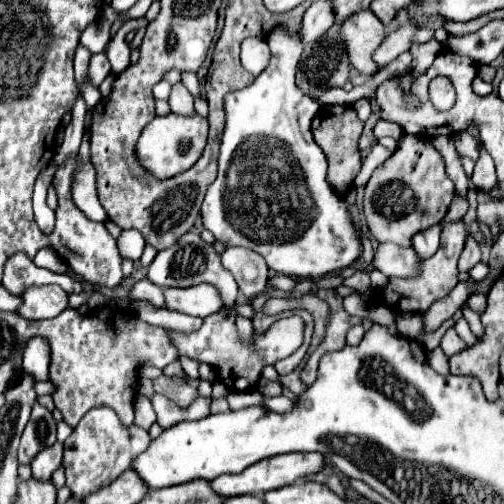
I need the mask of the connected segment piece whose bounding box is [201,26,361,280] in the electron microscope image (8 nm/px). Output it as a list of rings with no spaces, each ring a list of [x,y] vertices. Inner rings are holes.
[[[281,26],[267,36],[267,42],[271,48],[269,66],[253,84],[249,84],[249,88],[241,88],[225,96],[225,130],[221,134],[219,170],[217,178],[207,186],[201,218],[203,226],[225,248],[241,246],[253,250],[265,258],[269,270],[295,280],[315,280],[351,266],[361,254],[361,240],[345,200],[339,198],[325,180],[327,160],[311,136],[311,120],[319,110],[319,102],[305,96],[295,84],[303,44],[297,40],[297,34],[291,36]],[[293,138],[303,138],[303,158],[291,150],[291,146],[295,146],[291,144]]]

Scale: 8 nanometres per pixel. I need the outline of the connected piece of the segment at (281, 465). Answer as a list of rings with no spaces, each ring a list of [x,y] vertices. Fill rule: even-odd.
[[[289,452],[289,454],[281,454],[281,456],[273,456],[269,460],[261,460],[259,464],[253,464],[249,468],[245,468],[245,472],[239,474],[225,474],[219,476],[215,480],[211,480],[211,486],[217,494],[231,498],[231,496],[241,496],[241,494],[255,494],[255,496],[263,496],[269,490],[277,490],[295,482],[305,480],[311,474],[321,472],[325,466],[325,458],[319,452]]]

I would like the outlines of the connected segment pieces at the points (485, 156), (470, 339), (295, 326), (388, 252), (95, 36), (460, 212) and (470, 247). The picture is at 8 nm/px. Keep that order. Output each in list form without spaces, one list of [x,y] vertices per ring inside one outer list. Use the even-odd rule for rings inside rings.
[[[467,128],[465,132],[469,132],[469,134],[477,140],[477,146],[479,146],[479,160],[475,162],[475,170],[473,170],[471,182],[473,182],[477,188],[493,188],[493,186],[497,184],[493,158],[489,156],[489,152],[485,152],[485,148],[483,148],[483,144],[481,144],[481,138],[477,136],[477,128]]]
[[[461,316],[457,322],[455,322],[455,330],[457,330],[457,334],[469,344],[469,346],[473,346],[479,338],[471,332],[471,328],[469,328],[469,324],[467,324],[467,320]]]
[[[217,312],[205,318],[203,326],[197,332],[177,332],[169,330],[169,340],[173,340],[173,346],[181,356],[189,356],[197,362],[205,362],[213,368],[219,368],[221,372],[221,382],[229,390],[237,390],[241,386],[253,388],[261,376],[261,368],[267,364],[275,364],[277,360],[287,358],[293,354],[301,342],[303,342],[303,320],[299,316],[289,316],[277,320],[265,334],[257,336],[253,334],[253,346],[247,346],[239,340],[237,328],[235,328],[235,316],[229,312]]]
[[[381,244],[375,250],[375,268],[385,276],[393,278],[413,278],[421,272],[421,258],[413,248],[401,248],[395,244]]]
[[[105,18],[97,20],[81,34],[81,46],[85,46],[91,54],[103,52],[105,44],[109,42],[109,30],[111,30],[111,24]]]
[[[455,194],[455,196],[453,196],[453,202],[451,202],[451,206],[449,206],[449,212],[447,212],[447,216],[445,216],[445,220],[451,220],[451,222],[453,222],[453,220],[461,220],[461,218],[465,216],[465,212],[467,212],[467,206],[469,206],[467,198]]]
[[[469,236],[465,250],[459,258],[459,272],[469,272],[477,262],[481,262],[481,250],[479,250],[479,244],[473,240],[473,236]]]

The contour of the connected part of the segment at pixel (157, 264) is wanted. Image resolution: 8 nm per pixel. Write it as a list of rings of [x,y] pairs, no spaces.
[[[187,232],[171,248],[157,252],[155,260],[147,268],[147,280],[159,284],[159,288],[167,288],[167,286],[187,288],[187,286],[207,282],[207,284],[213,284],[217,288],[217,292],[221,292],[221,300],[225,300],[225,306],[233,306],[235,298],[237,298],[237,284],[235,284],[233,276],[221,266],[221,258],[213,250],[213,246],[203,242],[201,236],[195,232]]]

